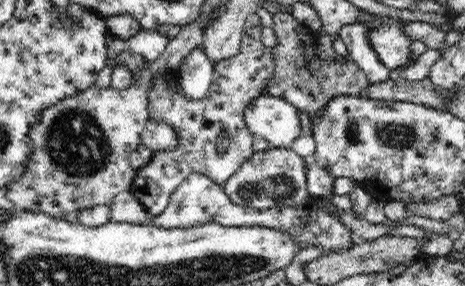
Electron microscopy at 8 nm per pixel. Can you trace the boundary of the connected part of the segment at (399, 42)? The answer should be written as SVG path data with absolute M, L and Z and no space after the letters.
M394 22L371 29L367 33L367 43L389 72L397 72L397 68L401 68L409 58L411 41L394 26Z

